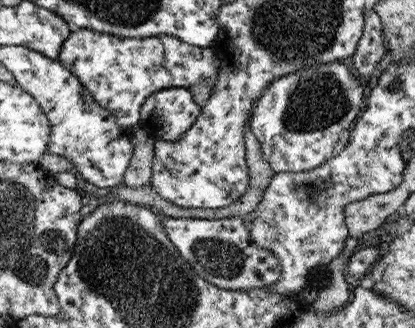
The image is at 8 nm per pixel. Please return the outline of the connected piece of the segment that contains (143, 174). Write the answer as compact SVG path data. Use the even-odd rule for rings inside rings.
M141 127L129 129L133 133L133 157L123 178L123 186L141 187L151 181L155 143L149 141L149 134Z

